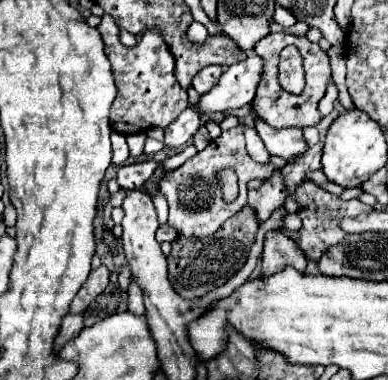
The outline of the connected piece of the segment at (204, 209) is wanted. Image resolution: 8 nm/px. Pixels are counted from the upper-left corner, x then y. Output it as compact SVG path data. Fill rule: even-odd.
M241 124L233 130L223 132L217 140L211 140L203 152L199 152L197 156L187 160L181 168L167 172L165 178L161 180L159 190L165 194L165 198L169 202L169 224L175 226L179 234L195 236L195 238L207 236L207 234L219 230L227 218L231 218L235 212L239 212L245 206L247 182L253 178L269 178L273 174L273 170L275 170L275 164L271 164L271 162L269 164L257 164L255 160L251 160L247 156L245 136L243 136ZM223 168L233 168L239 176L239 196L231 204L223 202L217 180L213 178L215 172L219 172Z

